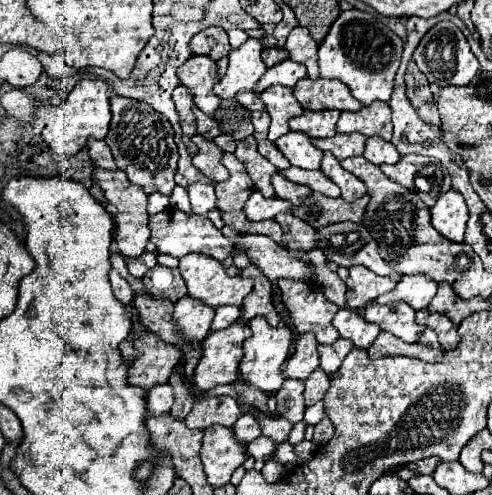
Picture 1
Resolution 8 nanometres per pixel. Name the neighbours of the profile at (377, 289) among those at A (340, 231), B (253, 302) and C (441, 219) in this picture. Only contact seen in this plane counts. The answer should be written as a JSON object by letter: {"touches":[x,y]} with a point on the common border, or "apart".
{"A":{"touches":[371,270]},"B":"apart","C":"apart"}

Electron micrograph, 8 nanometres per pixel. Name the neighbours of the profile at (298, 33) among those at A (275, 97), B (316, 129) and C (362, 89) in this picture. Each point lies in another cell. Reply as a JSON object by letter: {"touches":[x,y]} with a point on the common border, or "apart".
{"A":"apart","B":"apart","C":{"touches":[317,61]}}

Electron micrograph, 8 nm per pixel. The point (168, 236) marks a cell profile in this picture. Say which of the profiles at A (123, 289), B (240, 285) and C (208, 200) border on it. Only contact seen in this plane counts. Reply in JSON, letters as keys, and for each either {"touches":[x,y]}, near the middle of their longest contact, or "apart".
{"A":"apart","B":{"touches":[203,254]},"C":{"touches":[197,214]}}

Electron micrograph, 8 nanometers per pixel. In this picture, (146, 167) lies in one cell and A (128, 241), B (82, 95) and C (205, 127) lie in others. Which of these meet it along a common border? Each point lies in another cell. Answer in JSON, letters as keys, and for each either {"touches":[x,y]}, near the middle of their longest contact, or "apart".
{"A":{"touches":[130,181]},"B":{"touches":[111,115]},"C":"apart"}

